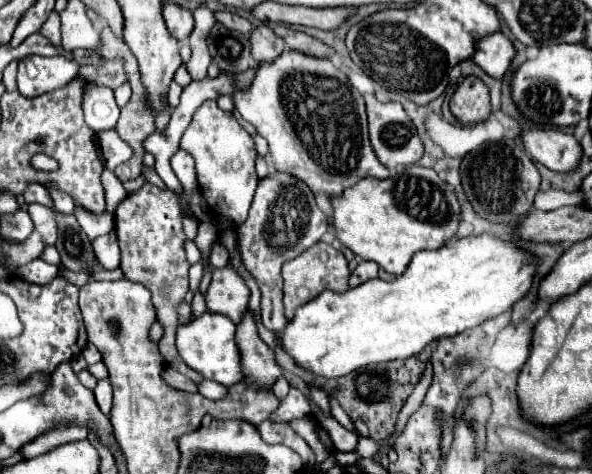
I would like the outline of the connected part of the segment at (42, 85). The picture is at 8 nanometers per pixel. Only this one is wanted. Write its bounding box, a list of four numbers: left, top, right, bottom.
[17,56,79,98]

